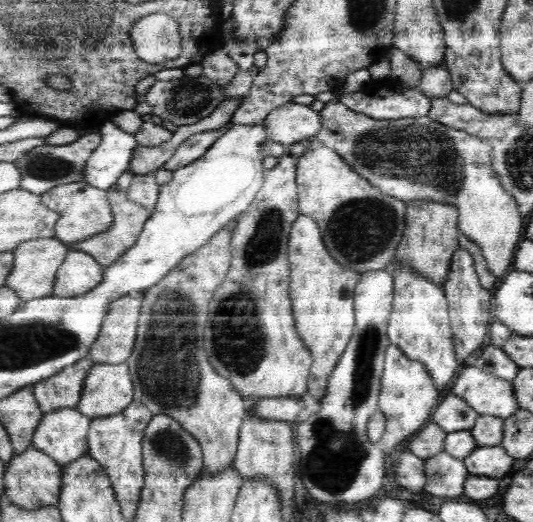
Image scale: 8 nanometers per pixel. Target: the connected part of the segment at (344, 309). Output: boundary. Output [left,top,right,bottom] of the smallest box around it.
[288,214,361,402]

